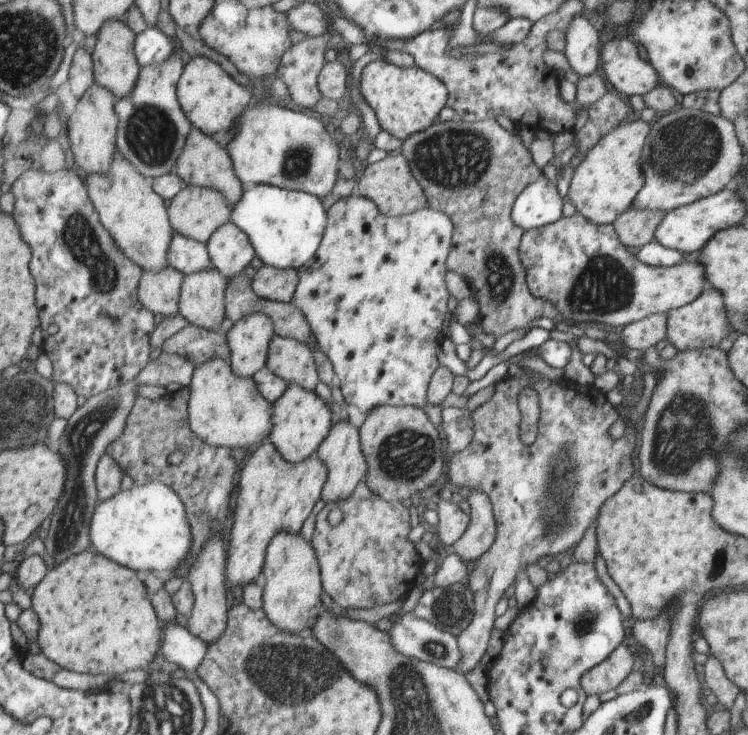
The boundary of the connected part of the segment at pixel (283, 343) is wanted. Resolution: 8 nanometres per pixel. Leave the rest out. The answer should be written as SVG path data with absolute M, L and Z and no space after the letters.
M275 335L267 367L291 384L304 387L304 390L314 390L320 381L314 357L306 344Z

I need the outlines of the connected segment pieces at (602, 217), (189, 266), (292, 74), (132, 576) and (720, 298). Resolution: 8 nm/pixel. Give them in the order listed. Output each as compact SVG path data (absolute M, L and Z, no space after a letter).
M627 119L588 150L584 160L574 170L567 193L568 200L576 206L578 213L597 225L608 225L613 224L619 214L626 213L631 208L632 200L645 181L641 156L648 132L650 126L646 121Z
M180 232L174 234L174 242L170 248L170 264L185 274L202 272L214 265L207 243L184 236Z
M328 36L299 37L294 48L284 54L283 65L278 76L290 87L291 98L304 108L314 111L322 94L317 78L326 64L324 52L328 47Z
M93 548L70 557L64 564L51 570L42 584L37 586L33 606L41 618L41 650L64 669L91 675L116 676L132 670L150 669L163 649L164 625L160 622L156 605L140 574L106 558L104 554L98 554Z
M708 287L700 298L690 305L670 310L668 313L668 338L679 351L718 347L718 344L730 334L731 320L727 314L725 299L721 291Z

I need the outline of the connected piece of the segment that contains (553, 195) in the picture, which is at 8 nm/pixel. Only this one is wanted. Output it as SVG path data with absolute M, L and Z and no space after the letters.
M540 177L519 194L512 209L513 220L525 231L554 224L563 217L562 206L565 202L556 184L548 178Z

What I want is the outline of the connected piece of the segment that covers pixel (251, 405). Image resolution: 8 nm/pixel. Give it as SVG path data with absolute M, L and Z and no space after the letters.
M217 358L197 367L190 387L190 425L206 442L240 449L258 446L266 438L271 438L275 406L264 396L255 377L236 374L232 361Z

